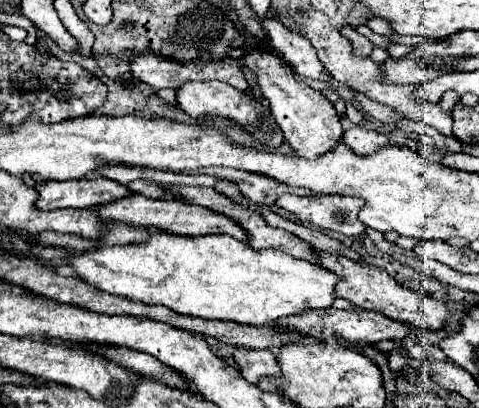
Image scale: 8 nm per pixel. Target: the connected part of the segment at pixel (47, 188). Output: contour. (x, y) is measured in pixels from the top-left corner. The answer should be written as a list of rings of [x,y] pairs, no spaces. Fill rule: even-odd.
[[[81,178],[67,182],[39,182],[37,184],[41,210],[57,208],[97,208],[133,194],[123,184],[109,178]]]

